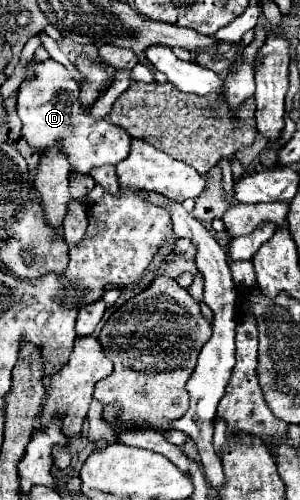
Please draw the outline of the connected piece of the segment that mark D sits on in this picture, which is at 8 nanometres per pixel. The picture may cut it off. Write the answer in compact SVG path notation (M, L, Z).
M48 59L44 63L28 63L26 69L26 79L22 81L18 89L18 117L22 119L22 135L34 147L40 155L52 147L60 147L60 151L68 157L70 163L70 173L80 173L80 175L90 175L92 169L102 167L102 165L118 165L122 159L128 157L130 151L130 135L120 129L118 125L112 125L106 119L96 119L90 111L90 107L80 103L80 87L72 79L72 75L66 71L64 65Z

